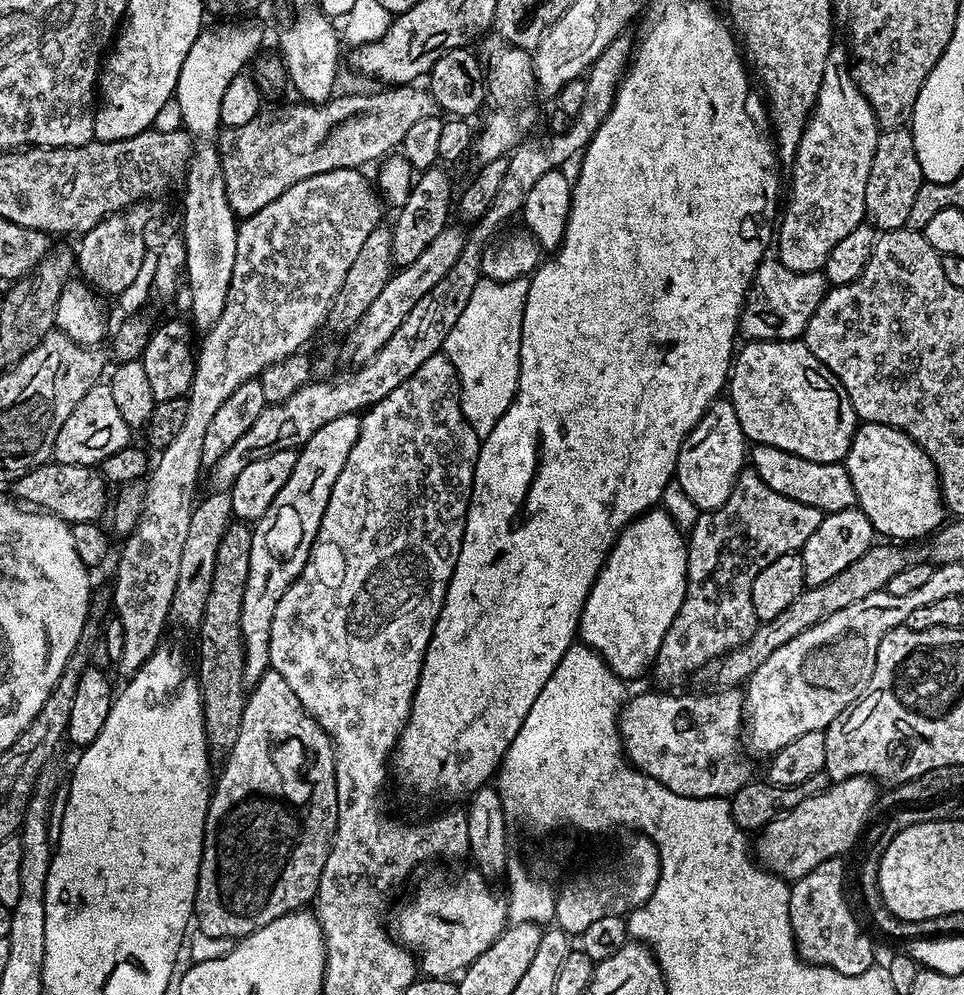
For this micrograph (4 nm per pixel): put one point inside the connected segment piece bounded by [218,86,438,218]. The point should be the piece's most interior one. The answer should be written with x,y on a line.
260,161

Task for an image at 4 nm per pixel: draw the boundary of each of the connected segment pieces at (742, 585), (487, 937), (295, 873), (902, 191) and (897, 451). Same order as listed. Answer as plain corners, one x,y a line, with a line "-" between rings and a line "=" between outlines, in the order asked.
741,471
726,503
713,512
700,512
694,526
687,533
688,581
684,584
684,601
670,630
666,630
666,638
662,638
662,646
656,652
654,669
656,668
657,678
664,684
672,684
691,672
692,675
699,673
704,665
716,657
744,644
758,623
754,606
750,602
750,586
758,570
774,562
774,558
782,558
782,554
799,552
804,547
806,538
818,530
824,517
825,513
819,512
814,506
794,502
794,498
786,498
778,494
778,490
770,490
770,486
766,486
766,482
762,482
756,472
=
472,866
457,876
432,872
417,886
408,905
393,920
391,917
391,935
412,953
425,977
455,977
504,933
509,923
508,901
488,884
491,884
489,877
=
271,670
262,674
257,684
251,685
244,702
242,714
242,726
238,726
238,738
230,750
227,760
223,761
220,777
215,777
214,787
210,792
208,813
204,823
204,849
202,850
202,862
198,874
198,886
196,887
196,910
194,913
195,927
202,934
210,934
214,938
230,936
243,938
251,932
257,932
262,926
274,922
291,912
301,911
305,906
311,905
316,899
318,882
322,878
322,866
326,866
326,858
332,849
332,839
336,833
338,822
338,794
336,793
336,775
334,774
334,762
336,751
332,748
332,739
318,726
318,722
298,702
298,694
290,690
286,678
282,674
=
907,127
884,128
876,137
874,162
870,162
870,178
866,178
867,223
880,232
892,232
907,225
914,197
925,183
922,166
918,166
918,150
914,150
914,138
=
861,423
859,427
857,427
856,433
852,436
848,454
844,457
842,463
844,467
848,469
850,482
854,486
856,504
860,511
866,514
866,518
870,518
873,533
880,535
881,532
881,534
884,535
881,537
887,538
892,542
916,542
935,532
937,528
945,523
946,509
944,507
944,498
940,495
940,480
936,477
936,468
932,465
932,459
929,458
928,455
926,455
926,453
924,453
924,451
922,451
904,432
899,432
898,429
891,428
885,424

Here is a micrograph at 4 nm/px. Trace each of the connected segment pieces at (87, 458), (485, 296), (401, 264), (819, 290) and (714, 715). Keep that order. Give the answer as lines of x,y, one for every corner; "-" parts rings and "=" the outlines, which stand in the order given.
99,382
86,392
86,396
71,411
70,418
63,423
54,442
52,455
57,464
96,466
128,446
130,444
128,434
130,434
130,427
122,418
117,403
114,402
110,384
=
514,278
510,282
481,279
474,286
465,310
454,323
449,336
445,338
442,347
443,355
454,366
456,380
460,383
460,409
468,425
475,430
476,435
483,438
494,430
498,418
506,414
510,402
516,397
516,387
520,377
520,335
522,334
522,314
526,306
528,280
=
440,166
425,168
415,177
410,194
406,202
395,213
396,221
390,224
392,230
392,262
397,269
406,267
442,230
449,227
448,208
454,204
454,188
452,192
452,180
440,169
=
779,259
761,260
756,266
744,307
740,309
739,335
748,340
801,339
808,320
814,314
814,310
818,310
825,291
823,271
795,272
782,266
=
736,686
704,690
701,696
629,695
618,713
620,747
632,767
666,790
686,798
731,797
753,779
752,768
736,756
742,740
744,698

